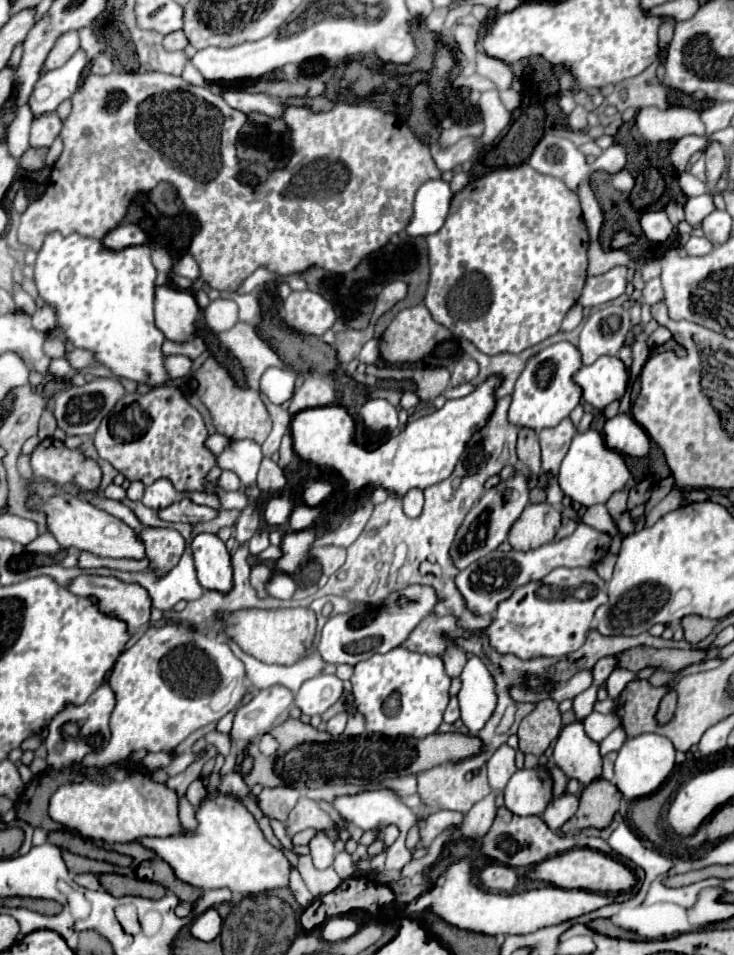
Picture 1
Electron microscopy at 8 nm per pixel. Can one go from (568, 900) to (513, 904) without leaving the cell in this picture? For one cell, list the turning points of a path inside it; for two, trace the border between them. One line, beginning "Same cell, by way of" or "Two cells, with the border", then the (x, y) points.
Same cell, by way of (541, 905)

